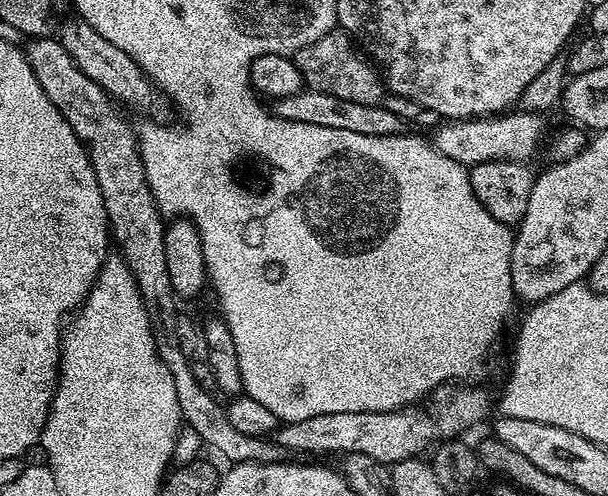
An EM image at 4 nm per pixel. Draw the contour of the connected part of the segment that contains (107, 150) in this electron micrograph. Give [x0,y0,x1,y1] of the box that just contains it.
[25,37,289,464]

